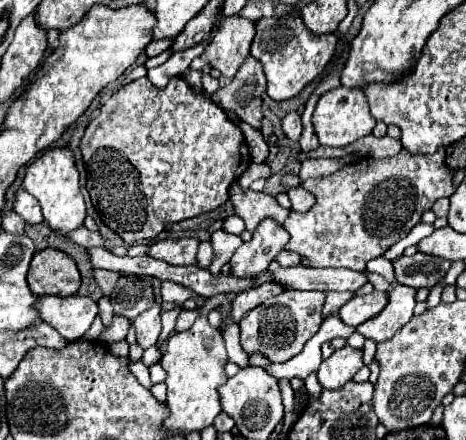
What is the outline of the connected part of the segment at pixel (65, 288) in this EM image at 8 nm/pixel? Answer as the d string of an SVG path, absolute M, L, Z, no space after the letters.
M45 248L35 252L27 282L31 292L37 296L71 296L79 290L81 276L69 254L55 248Z

